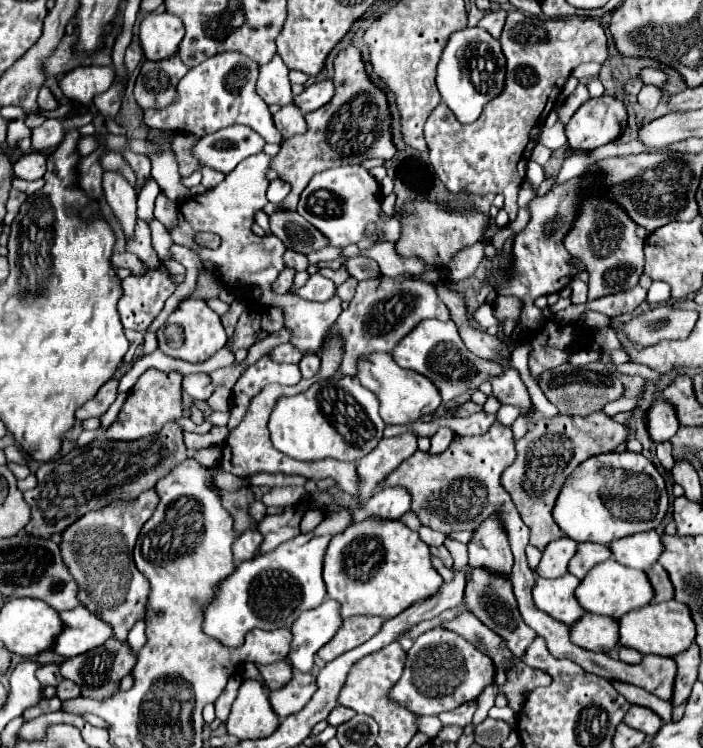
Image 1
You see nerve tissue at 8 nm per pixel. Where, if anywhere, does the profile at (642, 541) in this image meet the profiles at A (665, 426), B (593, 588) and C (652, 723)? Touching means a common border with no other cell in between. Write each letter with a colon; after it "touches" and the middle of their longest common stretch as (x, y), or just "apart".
A: apart
B: touches (627, 566)
C: apart

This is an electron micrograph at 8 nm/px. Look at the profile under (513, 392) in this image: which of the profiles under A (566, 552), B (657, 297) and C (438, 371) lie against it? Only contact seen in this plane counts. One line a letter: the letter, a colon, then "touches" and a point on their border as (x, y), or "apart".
A: apart
B: apart
C: touches (498, 375)

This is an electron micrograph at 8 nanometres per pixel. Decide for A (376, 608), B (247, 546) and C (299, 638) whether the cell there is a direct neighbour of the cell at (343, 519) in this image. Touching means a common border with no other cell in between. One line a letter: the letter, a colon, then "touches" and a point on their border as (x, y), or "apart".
A: touches (324, 557)
B: touches (248, 559)
C: touches (306, 611)

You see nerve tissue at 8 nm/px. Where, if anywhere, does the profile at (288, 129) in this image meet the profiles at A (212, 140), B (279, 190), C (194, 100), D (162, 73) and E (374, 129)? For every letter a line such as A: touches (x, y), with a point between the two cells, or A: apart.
A: apart
B: apart
C: touches (276, 127)
D: apart
E: touches (302, 133)

